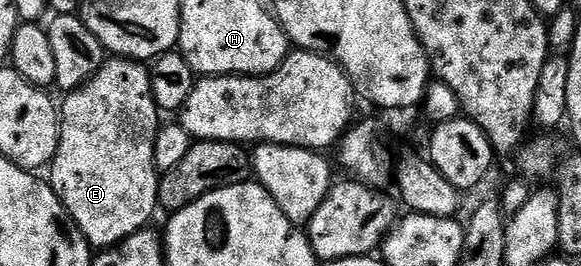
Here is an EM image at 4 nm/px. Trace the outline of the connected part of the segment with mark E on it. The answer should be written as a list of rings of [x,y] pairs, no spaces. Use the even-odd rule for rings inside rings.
[[[111,57],[93,76],[80,87],[79,90],[69,91],[66,98],[60,102],[60,140],[58,141],[58,151],[54,161],[48,167],[48,181],[54,190],[60,190],[58,196],[70,214],[70,218],[77,224],[78,230],[85,236],[86,241],[96,250],[109,249],[118,245],[130,235],[134,235],[138,230],[145,229],[149,224],[150,218],[158,210],[158,183],[160,181],[160,171],[154,165],[154,145],[158,135],[160,125],[160,111],[154,102],[154,93],[150,83],[150,70],[143,63],[135,62],[132,58]]]

